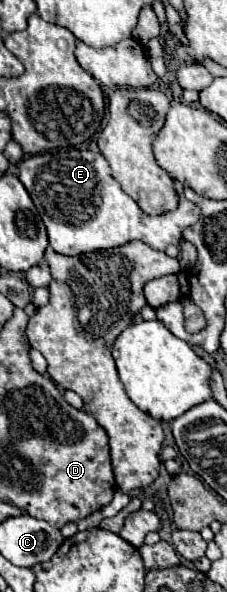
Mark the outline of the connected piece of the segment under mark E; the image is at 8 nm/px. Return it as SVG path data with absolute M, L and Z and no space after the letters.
M58 149L42 155L24 157L18 163L18 177L30 193L48 231L50 247L60 255L82 255L88 251L120 247L128 241L142 241L152 249L164 251L168 245L180 245L182 231L200 217L198 205L184 197L184 183L174 179L178 207L160 215L146 215L138 203L122 191L110 175L110 165L100 153L80 149Z

